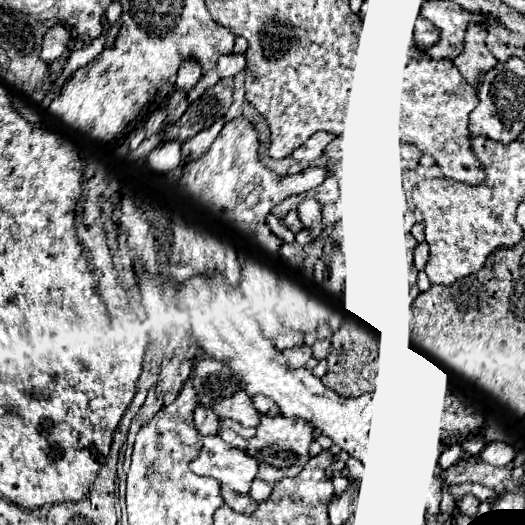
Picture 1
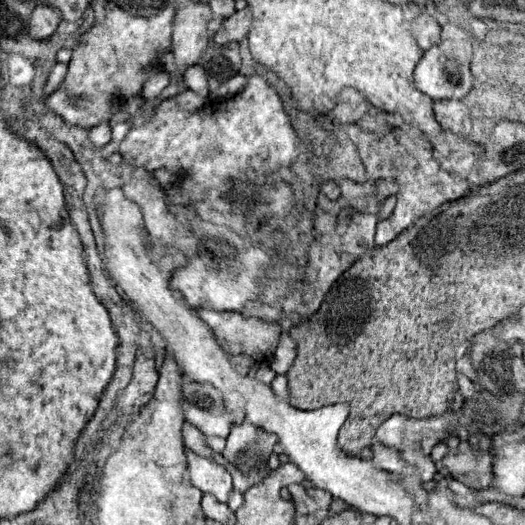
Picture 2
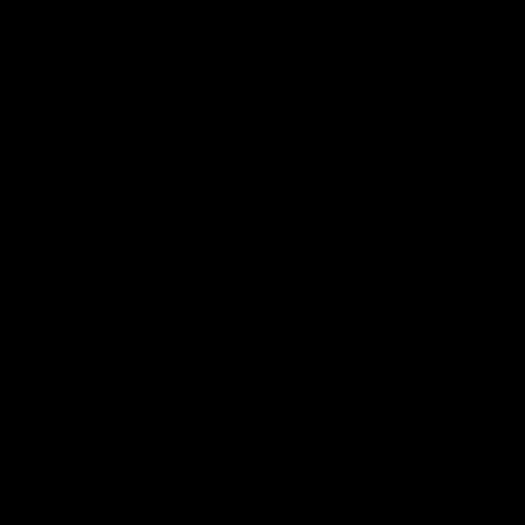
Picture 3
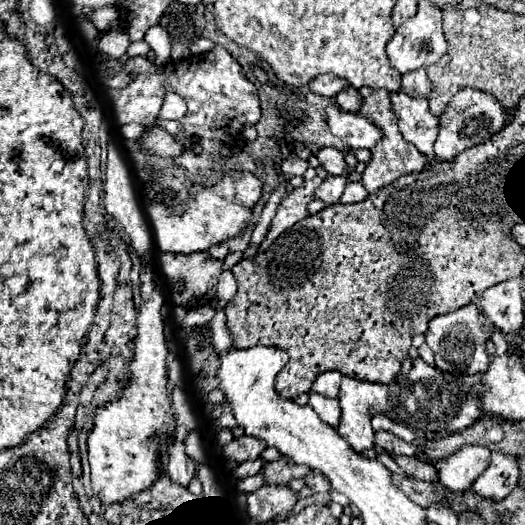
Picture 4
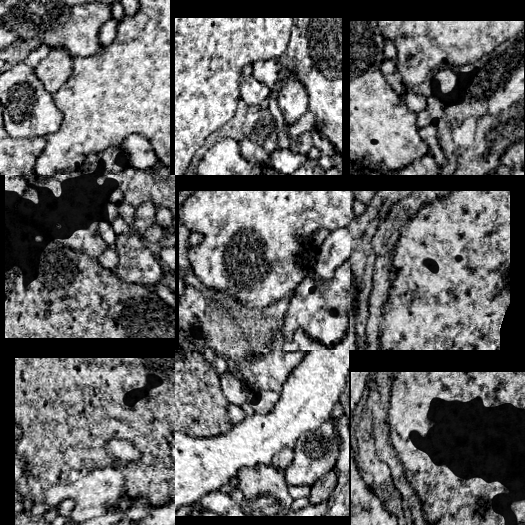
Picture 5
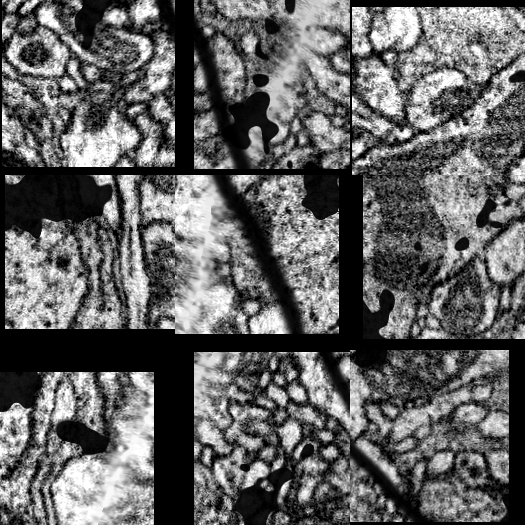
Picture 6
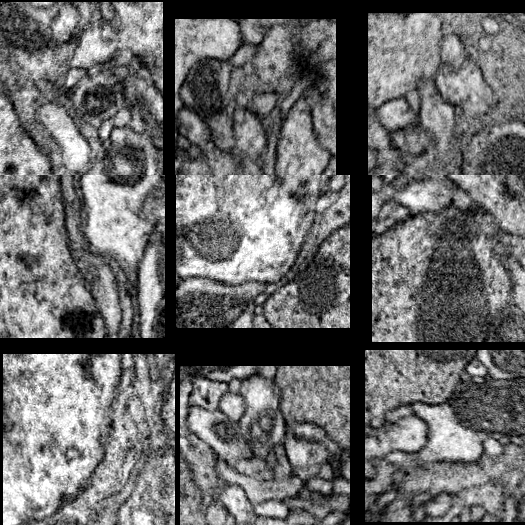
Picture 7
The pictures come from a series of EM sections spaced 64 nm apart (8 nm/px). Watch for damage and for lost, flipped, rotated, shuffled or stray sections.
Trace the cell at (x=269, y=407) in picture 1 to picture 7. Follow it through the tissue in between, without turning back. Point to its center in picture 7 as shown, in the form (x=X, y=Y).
(x=234, y=406)

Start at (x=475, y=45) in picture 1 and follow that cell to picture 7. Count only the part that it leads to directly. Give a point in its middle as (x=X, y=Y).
(x=453, y=50)

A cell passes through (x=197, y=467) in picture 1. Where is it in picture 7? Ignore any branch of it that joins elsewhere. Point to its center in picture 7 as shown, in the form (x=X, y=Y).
(x=237, y=503)

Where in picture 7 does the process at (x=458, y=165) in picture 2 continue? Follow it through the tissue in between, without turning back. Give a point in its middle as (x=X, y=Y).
(x=436, y=115)

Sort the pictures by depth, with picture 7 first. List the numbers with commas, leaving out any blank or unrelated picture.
7, 6, 4, 2, 5, 1

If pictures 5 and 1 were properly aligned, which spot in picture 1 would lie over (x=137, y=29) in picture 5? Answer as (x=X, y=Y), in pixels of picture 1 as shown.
(x=348, y=32)

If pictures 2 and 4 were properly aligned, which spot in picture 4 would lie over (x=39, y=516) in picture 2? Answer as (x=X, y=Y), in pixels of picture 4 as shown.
(x=26, y=452)

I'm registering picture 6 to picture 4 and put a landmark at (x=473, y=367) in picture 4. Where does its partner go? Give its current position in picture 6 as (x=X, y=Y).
(x=482, y=334)

